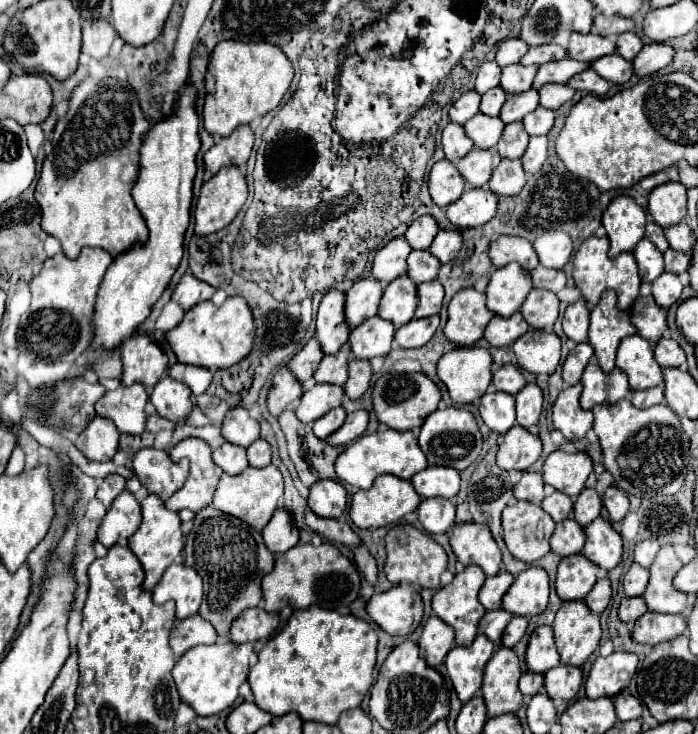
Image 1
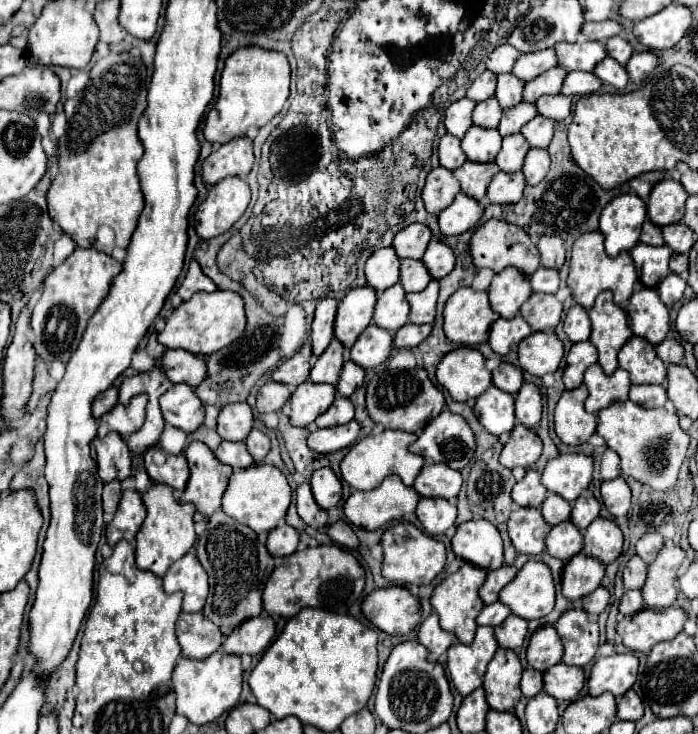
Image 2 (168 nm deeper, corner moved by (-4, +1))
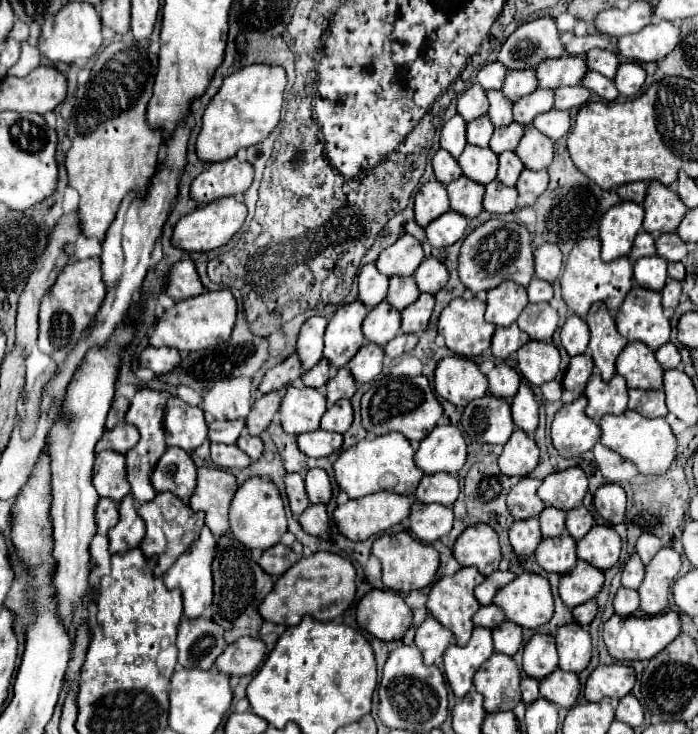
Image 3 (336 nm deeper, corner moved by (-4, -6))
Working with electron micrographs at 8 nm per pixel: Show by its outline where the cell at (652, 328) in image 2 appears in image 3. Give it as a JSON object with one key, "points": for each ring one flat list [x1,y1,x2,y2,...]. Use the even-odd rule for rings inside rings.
{"points":[[633,287,617,311,615,323,627,341,643,341,653,351,669,341,671,325,663,315,659,291]]}

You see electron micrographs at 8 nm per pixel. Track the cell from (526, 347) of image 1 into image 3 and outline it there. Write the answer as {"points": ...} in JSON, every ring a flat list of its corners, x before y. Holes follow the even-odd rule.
{"points":[[529,341,519,351,519,371,531,385,553,381,559,371,559,351,551,341]]}

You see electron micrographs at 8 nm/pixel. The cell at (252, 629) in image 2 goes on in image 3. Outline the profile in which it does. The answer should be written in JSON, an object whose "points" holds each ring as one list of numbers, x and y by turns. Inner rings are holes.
{"points":[[241,637,237,643,231,643,225,647,223,655,217,657,215,667,223,671,225,675,241,677,253,673,265,655,265,645,261,639,247,639]]}

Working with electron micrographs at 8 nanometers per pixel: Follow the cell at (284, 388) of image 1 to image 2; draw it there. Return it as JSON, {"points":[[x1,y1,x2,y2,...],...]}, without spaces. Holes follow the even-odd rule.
{"points":[[267,382,257,394,257,410,261,414,279,412,281,406,291,398,291,388,281,382]]}

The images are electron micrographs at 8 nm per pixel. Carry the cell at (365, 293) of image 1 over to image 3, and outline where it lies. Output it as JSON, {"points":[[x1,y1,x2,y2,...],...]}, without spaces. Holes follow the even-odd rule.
{"points":[[359,301,341,305,325,329,325,357,333,367,345,367,363,345,361,323,367,307]]}

